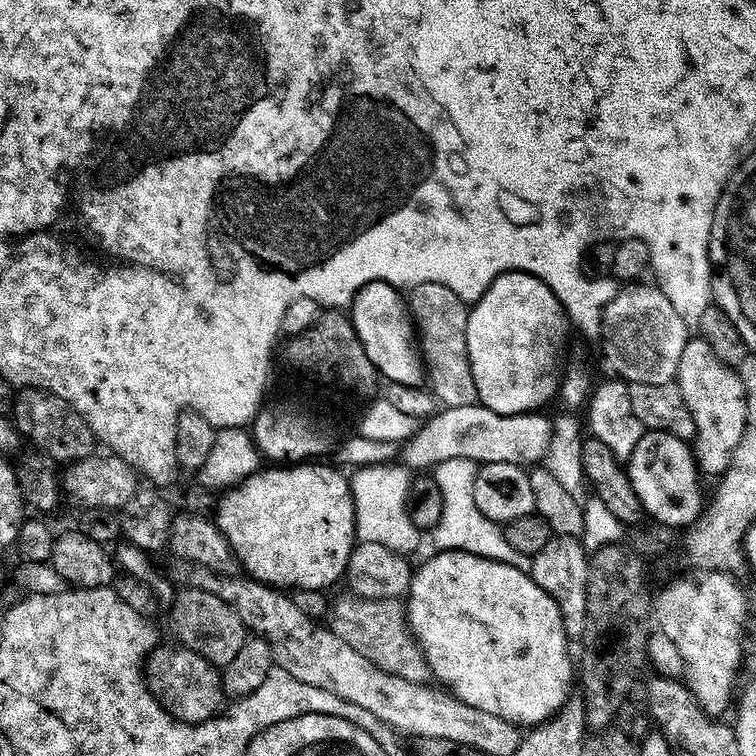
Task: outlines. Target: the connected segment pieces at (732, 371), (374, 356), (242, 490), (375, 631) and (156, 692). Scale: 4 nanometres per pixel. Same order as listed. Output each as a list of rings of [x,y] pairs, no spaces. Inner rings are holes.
[[[689,338],[686,346],[682,346],[682,358],[678,358],[674,383],[694,418],[696,467],[705,477],[719,478],[730,466],[730,458],[748,425],[748,395],[742,386],[740,373],[735,367],[724,364],[714,354],[709,342],[701,338]]]
[[[379,280],[362,286],[356,292],[350,305],[350,319],[358,338],[363,344],[366,356],[376,367],[377,373],[387,383],[401,384],[402,386],[421,387],[425,383],[424,357],[420,355],[420,345],[416,338],[416,326],[412,323],[412,313],[408,311],[408,302],[405,295],[395,283]]]
[[[324,462],[268,466],[268,469],[257,470],[219,497],[214,513],[215,522],[240,560],[241,569],[251,579],[281,590],[305,588],[318,591],[328,590],[339,576],[341,579],[347,573],[348,559],[357,543],[350,480],[339,472],[339,467],[320,463]]]
[[[344,594],[341,600],[330,604],[330,629],[336,636],[358,650],[358,654],[368,658],[376,667],[392,675],[400,675],[412,683],[424,684],[430,673],[424,653],[412,638],[408,629],[408,613],[399,599],[363,600],[360,596]]]
[[[157,646],[148,655],[144,663],[144,680],[150,694],[175,720],[187,724],[201,724],[213,716],[221,715],[226,704],[224,687],[220,681],[221,669],[202,658],[202,654],[194,654],[194,650],[175,647]]]

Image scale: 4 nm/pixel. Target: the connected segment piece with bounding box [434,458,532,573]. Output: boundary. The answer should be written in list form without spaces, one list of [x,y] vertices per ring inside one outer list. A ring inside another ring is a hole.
[[[450,458],[450,462],[436,465],[434,479],[442,490],[442,518],[434,529],[437,544],[435,547],[446,552],[469,552],[475,556],[485,556],[531,573],[532,557],[518,554],[518,550],[510,550],[510,542],[506,542],[503,527],[486,518],[474,503],[474,478],[477,467],[475,460],[466,458]]]

